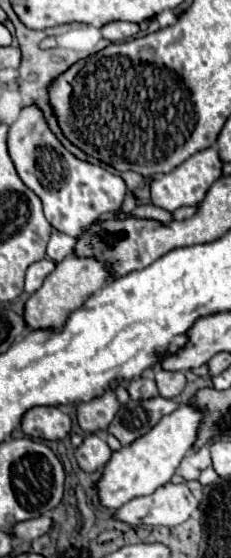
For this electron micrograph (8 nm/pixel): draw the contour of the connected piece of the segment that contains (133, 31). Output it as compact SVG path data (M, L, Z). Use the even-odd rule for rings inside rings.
M111 21L105 27L101 27L101 35L107 41L113 41L113 43L131 39L131 37L137 35L137 31L139 31L139 25L137 23L127 23L127 21Z

